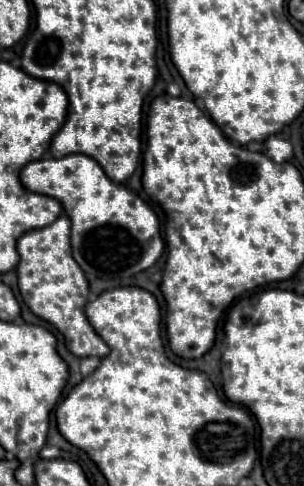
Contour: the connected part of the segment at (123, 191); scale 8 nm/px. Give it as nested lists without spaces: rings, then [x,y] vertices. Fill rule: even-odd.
[[[88,155],[32,161],[20,171],[20,179],[26,189],[62,201],[64,211],[72,219],[70,239],[74,259],[88,275],[100,279],[126,279],[152,267],[164,253],[160,219],[154,209],[124,185],[108,179],[98,161]]]

